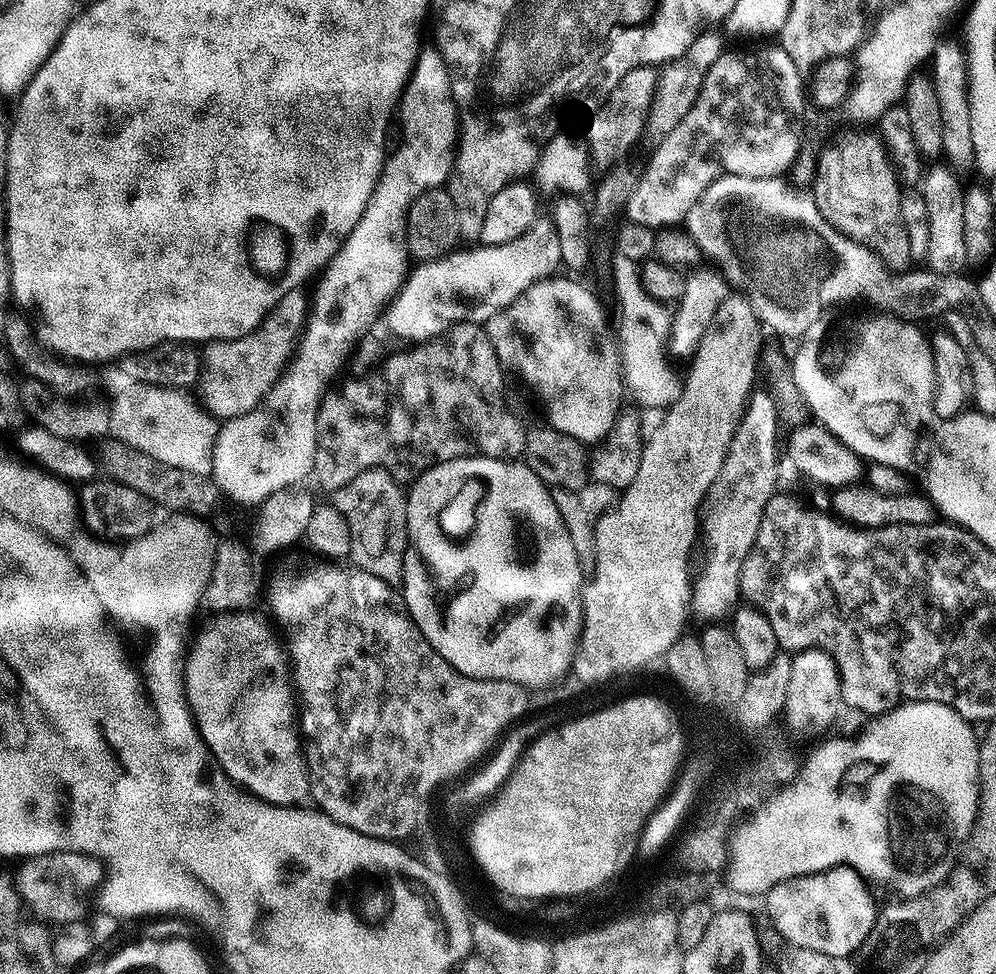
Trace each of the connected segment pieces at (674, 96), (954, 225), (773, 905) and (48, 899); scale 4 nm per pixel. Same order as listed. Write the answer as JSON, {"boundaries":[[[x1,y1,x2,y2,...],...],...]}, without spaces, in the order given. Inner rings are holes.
{"boundaries":[[[716,30,701,32,694,38,694,42,690,42,688,49,679,58,671,60,670,63,659,69,646,125,647,135,652,135,653,141,659,142,664,139,664,136,670,134,678,126,678,122,685,118,687,111,694,106,695,99,702,90,703,79,710,71,710,66,718,61,719,56,726,51,725,37,720,32,719,34,716,33]],[[936,162,923,173,922,195,930,214,930,246,926,257,926,266,935,275,951,274,963,271,969,263,966,250,966,230,964,229,965,185,960,185,957,169,947,162]],[[828,868,824,872,812,872,808,876,790,876,778,882,766,894,768,900,768,916,771,927,777,928,790,942,803,948,818,950,831,956,851,957,859,953,860,947,866,942,870,930,876,921,878,904,872,901,869,885,864,877,852,868]],[[51,852,45,856,27,857,21,864,24,865,14,872,16,892,20,903,35,919,55,926,75,924,85,919,84,899,88,891,92,887,93,891,102,880,101,869,89,857,77,852]]]}

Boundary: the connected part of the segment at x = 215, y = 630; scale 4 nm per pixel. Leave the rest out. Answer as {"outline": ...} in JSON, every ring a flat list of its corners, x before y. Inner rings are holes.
{"outline":[[220,614,215,617,213,624,208,624,196,636,196,641,191,641,186,652,186,659,182,664,182,685,188,702,188,708,192,711,192,719,195,728,199,732,199,738,210,753,213,761,217,760,219,771,233,784,239,786,243,791,256,796,267,804,286,804,289,806,300,806,309,799,308,794,308,768,304,764,304,750,301,737,298,735,298,720,294,715,294,685,290,679,290,665,286,659,285,649,281,641,252,614]]}

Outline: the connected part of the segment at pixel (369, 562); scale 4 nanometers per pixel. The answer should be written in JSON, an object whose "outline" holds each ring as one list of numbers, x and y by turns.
{"outline":[[380,468,358,474,334,493,334,507,343,514,350,528,351,563,379,580,399,581,406,553,404,528,409,523,406,492,398,481]]}

